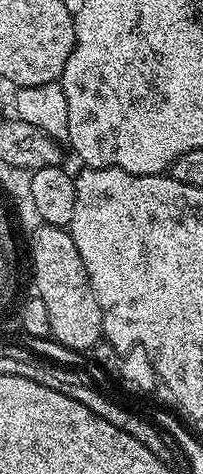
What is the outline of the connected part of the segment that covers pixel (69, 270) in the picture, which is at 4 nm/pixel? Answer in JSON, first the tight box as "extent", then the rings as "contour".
{"extent":[31,224,103,352],"contour":[[[41,224],[31,233],[37,258],[37,286],[40,286],[39,295],[47,308],[52,341],[71,350],[89,352],[102,341],[103,312],[99,308],[99,300],[95,300],[83,256],[79,256],[79,248],[75,248],[71,235],[63,237],[65,232],[64,226]]]}

